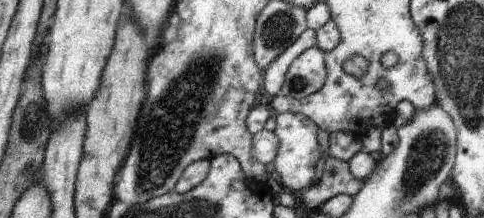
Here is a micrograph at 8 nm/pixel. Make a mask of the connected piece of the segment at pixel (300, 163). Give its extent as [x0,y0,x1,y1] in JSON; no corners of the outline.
[271,112,322,192]

